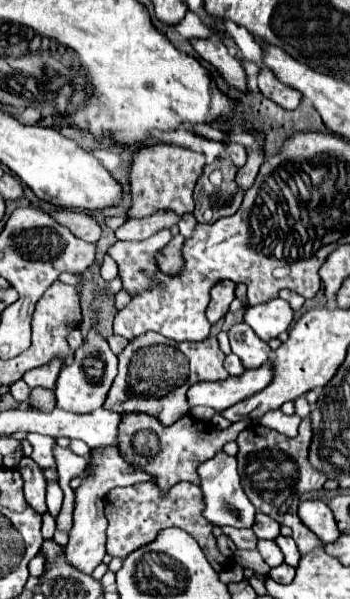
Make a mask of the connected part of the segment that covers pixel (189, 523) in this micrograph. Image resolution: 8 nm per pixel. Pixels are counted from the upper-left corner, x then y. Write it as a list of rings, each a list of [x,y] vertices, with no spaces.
[[[142,482],[142,484],[134,484],[134,486],[124,486],[124,488],[112,488],[110,494],[104,496],[104,512],[108,518],[106,550],[110,556],[126,558],[132,550],[138,550],[140,546],[154,542],[160,530],[176,526],[196,538],[196,542],[202,546],[206,558],[210,560],[210,564],[216,572],[222,570],[222,566],[218,564],[216,538],[212,533],[213,524],[202,516],[204,498],[202,498],[202,490],[198,486],[194,486],[190,482],[178,482],[176,486],[172,486],[172,490],[162,492],[154,482]]]

